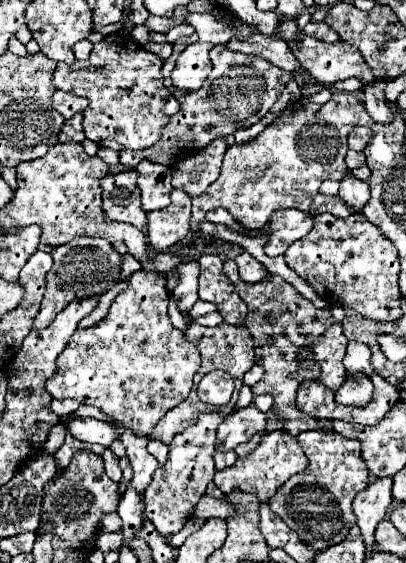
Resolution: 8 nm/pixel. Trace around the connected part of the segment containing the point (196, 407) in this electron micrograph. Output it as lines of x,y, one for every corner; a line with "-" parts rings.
192,390
184,402
180,402
176,408
166,412
166,416
156,424
156,428
148,434
148,438
170,444
176,434
186,430
190,424
196,424
198,416
204,412
218,412
218,406
202,404
196,396
196,390

